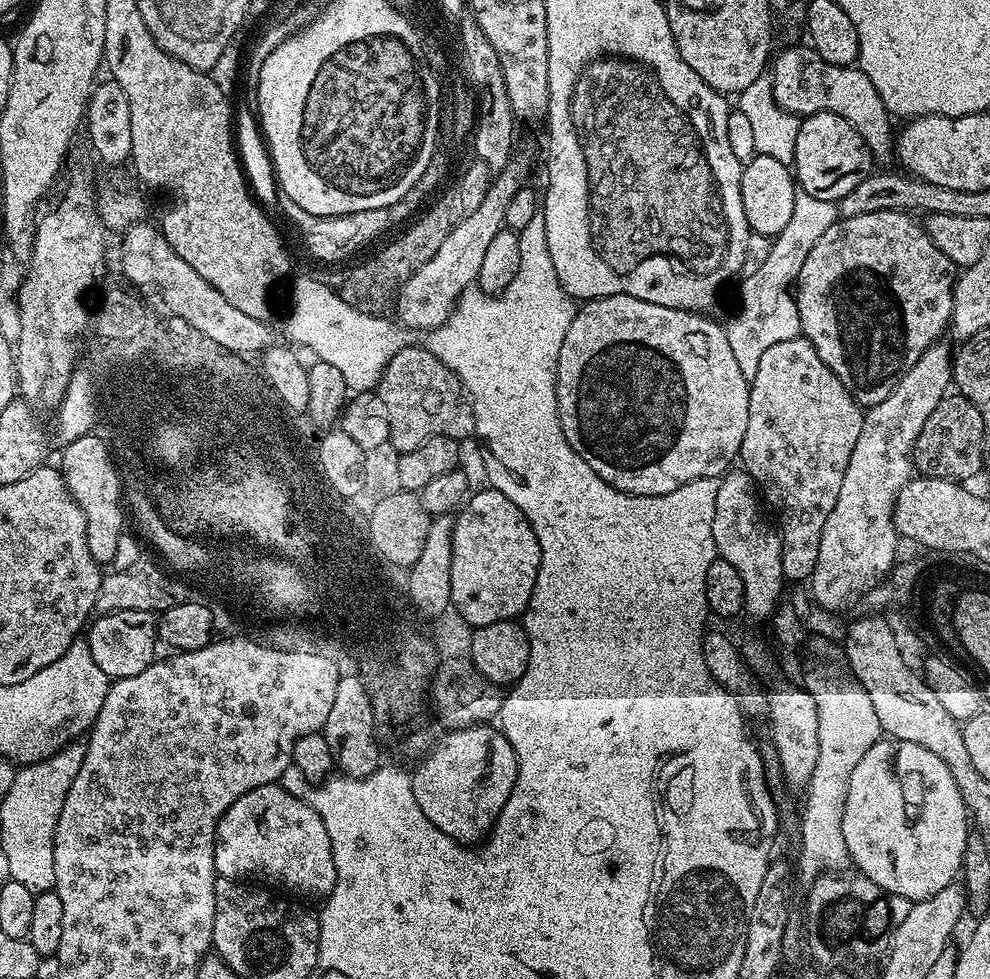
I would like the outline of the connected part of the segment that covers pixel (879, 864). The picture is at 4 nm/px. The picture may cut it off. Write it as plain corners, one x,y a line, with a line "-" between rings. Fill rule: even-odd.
882,738
876,745
870,747
870,750
866,751
862,760
854,767
853,773
850,774
841,830
855,871
866,878
870,878
870,882
877,884
889,897
901,896
915,902
938,894
938,890
946,890
946,886
953,884
957,877
961,875
964,866
964,851
968,845
970,817
968,809
962,802
962,794
958,794
958,782
954,782
954,774
950,774
946,762
942,762
942,758
938,758
938,754
930,754
930,750
926,750
926,746
918,746
914,742

